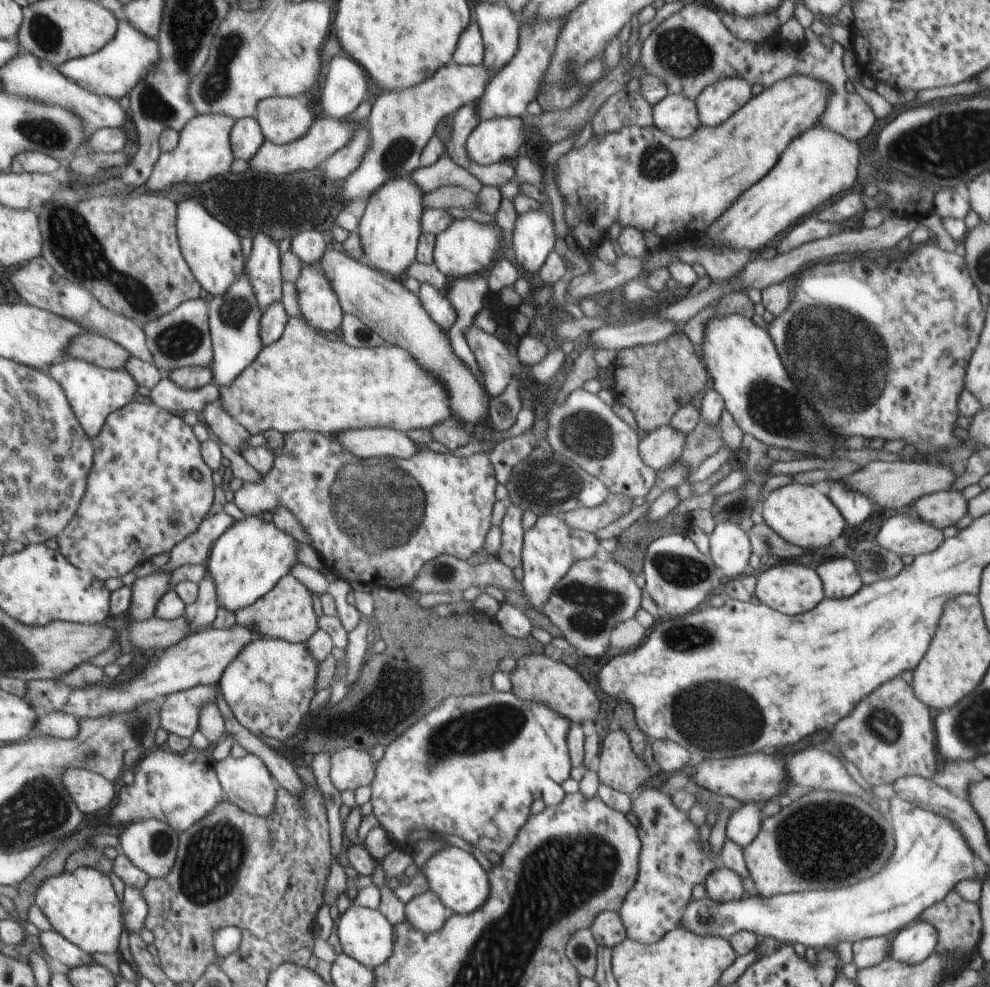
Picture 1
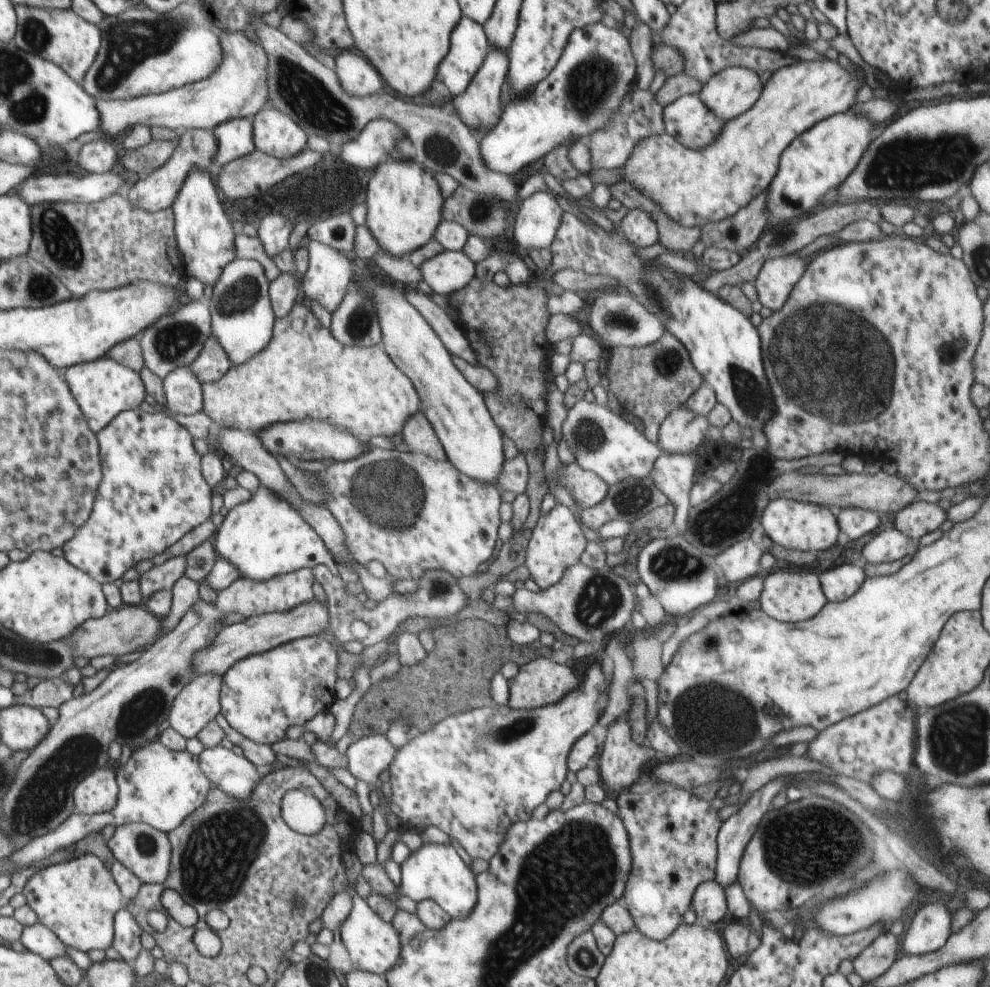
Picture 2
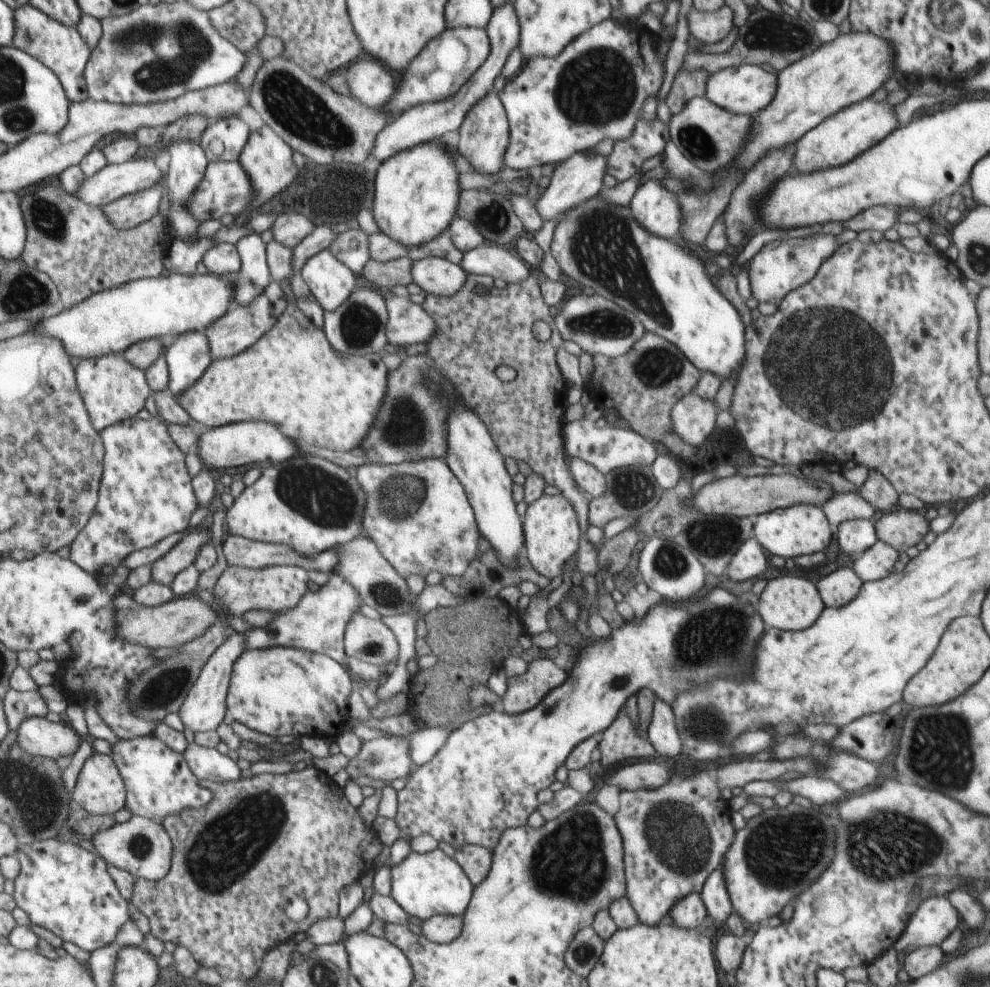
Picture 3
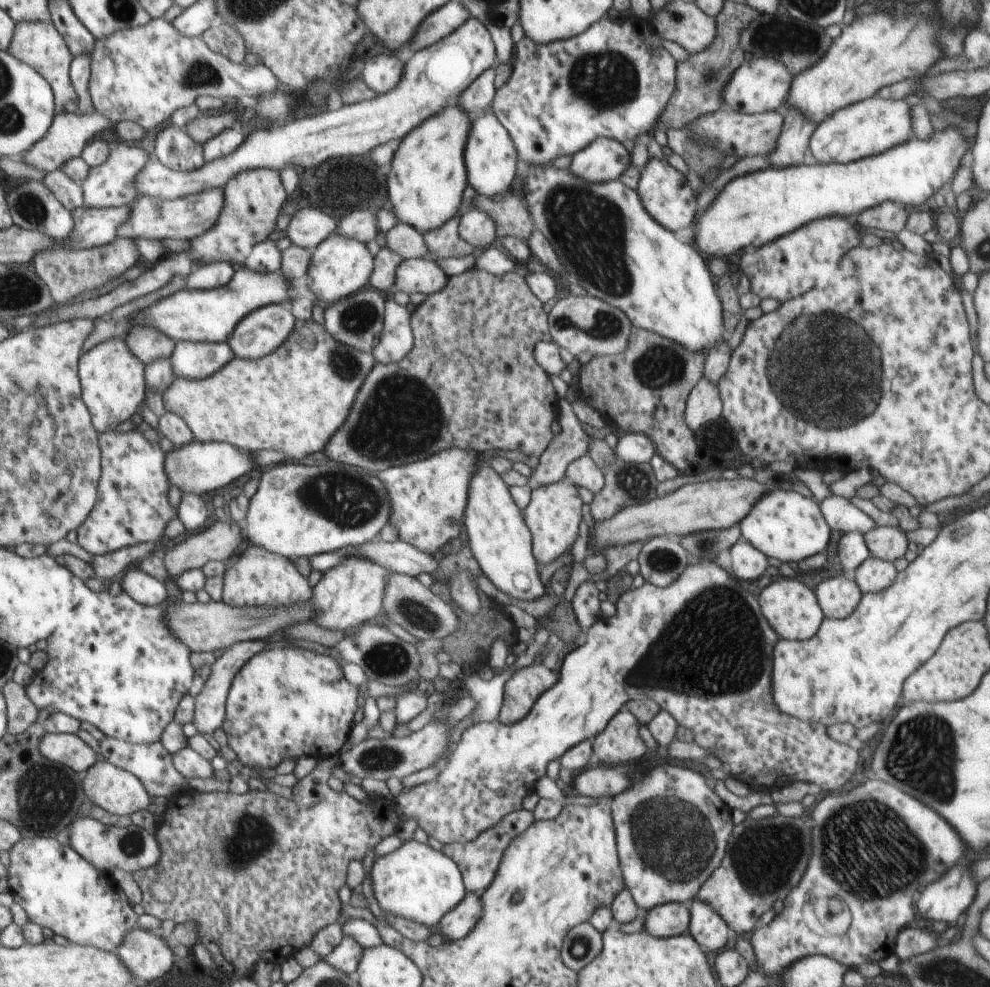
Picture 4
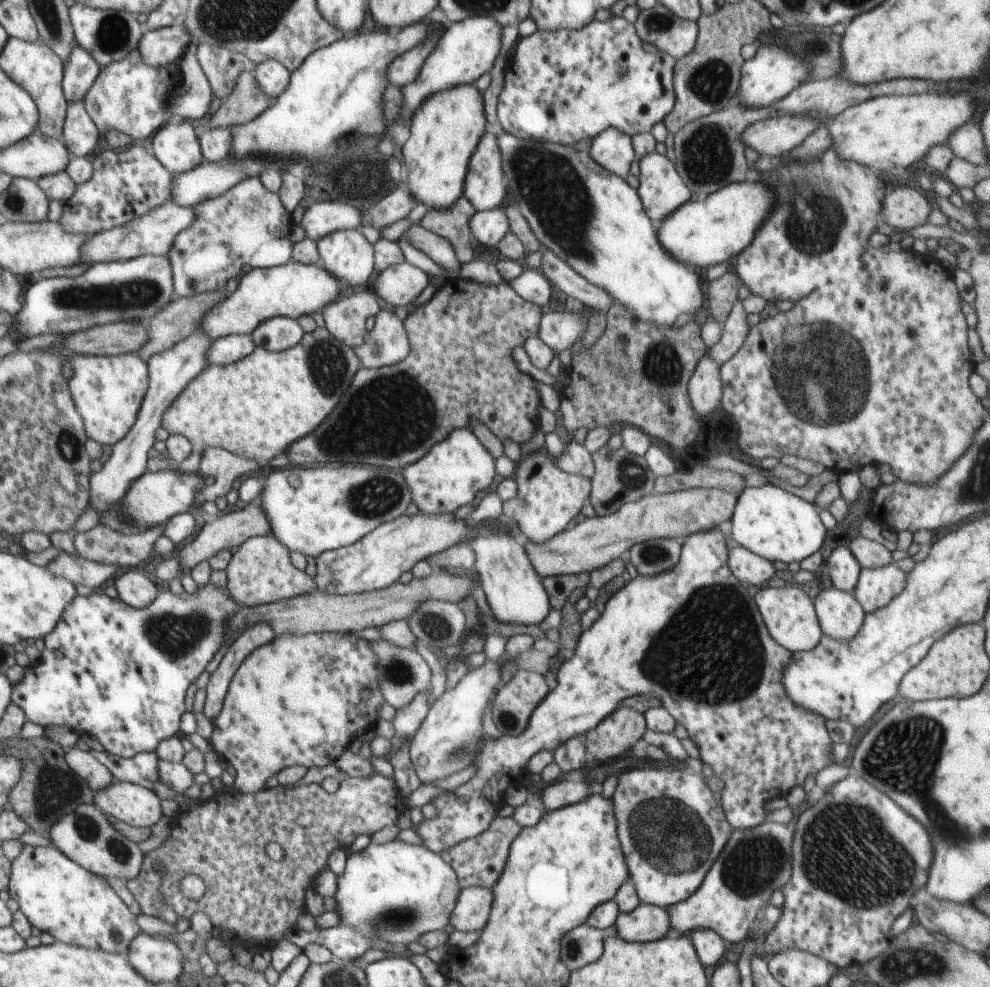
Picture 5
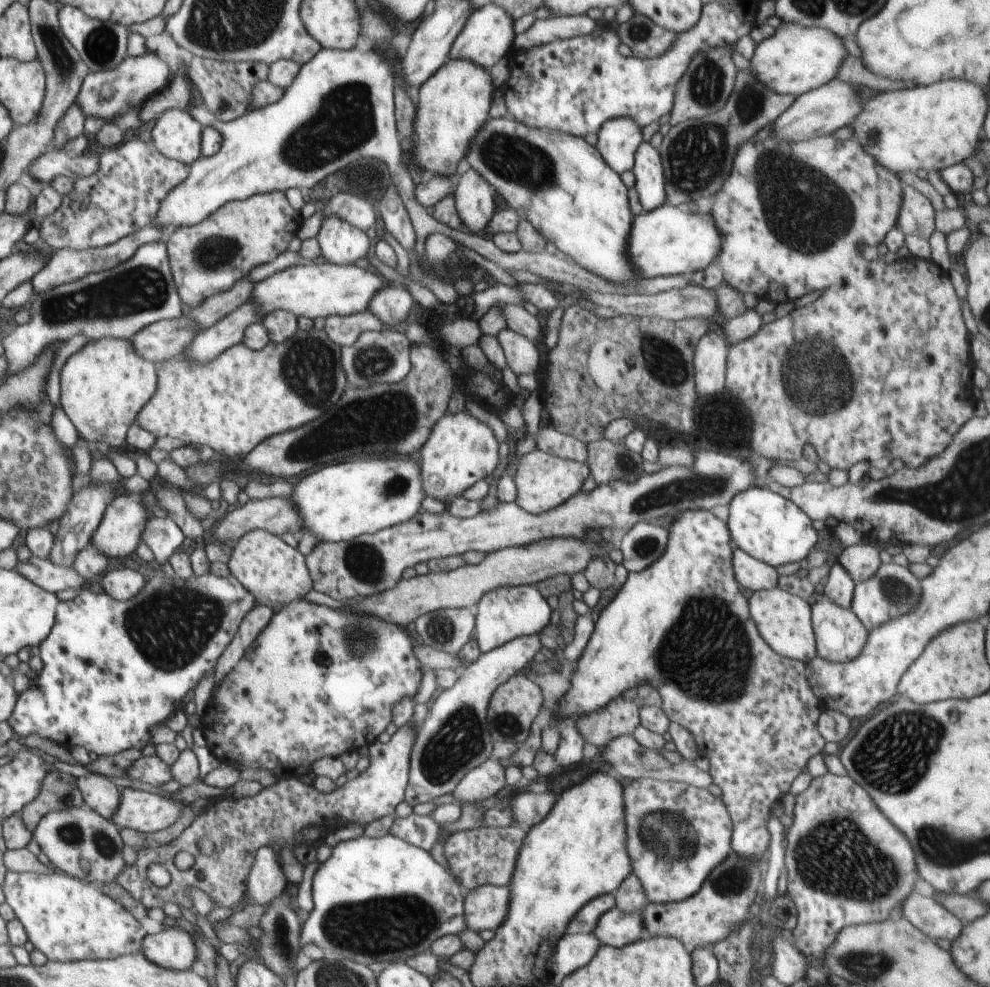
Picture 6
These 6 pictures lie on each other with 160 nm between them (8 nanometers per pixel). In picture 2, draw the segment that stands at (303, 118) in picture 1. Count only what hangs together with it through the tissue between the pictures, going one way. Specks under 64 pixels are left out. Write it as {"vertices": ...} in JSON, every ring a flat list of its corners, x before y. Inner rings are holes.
{"vertices":[[274,106,263,107,253,118,255,150,276,158,292,158,308,146,308,134,294,118]]}

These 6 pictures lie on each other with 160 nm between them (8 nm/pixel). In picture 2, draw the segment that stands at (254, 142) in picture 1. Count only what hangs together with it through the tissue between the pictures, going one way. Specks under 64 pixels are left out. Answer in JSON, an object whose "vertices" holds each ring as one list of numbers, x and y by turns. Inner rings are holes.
{"vertices":[[238,118,226,121,213,128,214,136,218,138,218,150,214,156,214,166,210,166,210,173,214,168,221,168,251,154,255,151,254,130,251,118]]}

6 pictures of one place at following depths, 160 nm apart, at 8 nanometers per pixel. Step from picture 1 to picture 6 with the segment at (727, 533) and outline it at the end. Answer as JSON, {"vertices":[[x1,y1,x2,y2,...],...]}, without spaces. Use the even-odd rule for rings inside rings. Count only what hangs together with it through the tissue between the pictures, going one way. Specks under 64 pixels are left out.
{"vertices":[[736,547,733,550,733,567,736,580,748,590,761,591,777,586,779,574,776,567,756,560]]}

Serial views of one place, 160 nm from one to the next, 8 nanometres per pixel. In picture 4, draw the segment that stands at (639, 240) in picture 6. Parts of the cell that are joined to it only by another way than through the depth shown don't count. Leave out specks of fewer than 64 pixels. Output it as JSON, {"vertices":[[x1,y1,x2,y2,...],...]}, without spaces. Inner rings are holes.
{"vertices":[[946,128,944,132,933,132,926,139,916,137,895,146,885,153,866,157,848,164,816,163,815,165,768,168,756,174,745,174,728,182,717,192,714,201,695,218,694,244,699,252,725,260,738,250,754,249,777,240,781,236,803,227,807,222,822,217,843,216,856,218,864,209,884,201,894,201,904,206,920,205,940,188,950,185,962,157,970,151,969,141,957,128]]}

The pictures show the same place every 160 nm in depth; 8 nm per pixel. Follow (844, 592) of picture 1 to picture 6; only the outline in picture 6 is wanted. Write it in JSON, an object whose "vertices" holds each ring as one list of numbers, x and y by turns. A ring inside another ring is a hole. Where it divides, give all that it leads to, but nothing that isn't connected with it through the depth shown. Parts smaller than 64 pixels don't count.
{"vertices":[[826,597,810,607,816,656,826,659,829,663,849,663,852,659,857,659,866,644,869,632,852,610,839,607]]}

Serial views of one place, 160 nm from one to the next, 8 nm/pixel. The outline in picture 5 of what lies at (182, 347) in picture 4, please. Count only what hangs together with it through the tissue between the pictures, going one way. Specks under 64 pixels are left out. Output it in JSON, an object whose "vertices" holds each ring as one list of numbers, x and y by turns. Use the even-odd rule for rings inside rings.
{"vertices":[[249,334,226,335,217,338,207,354,208,365,224,366,238,362,248,356,256,347,257,344]]}

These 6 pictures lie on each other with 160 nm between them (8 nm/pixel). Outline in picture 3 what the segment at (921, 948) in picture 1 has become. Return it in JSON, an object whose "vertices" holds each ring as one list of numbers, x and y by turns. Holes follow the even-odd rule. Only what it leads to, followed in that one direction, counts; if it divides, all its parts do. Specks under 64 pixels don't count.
{"vertices":[[945,895,924,899,895,942,895,951,900,954,908,946,940,945,960,924,958,914]]}

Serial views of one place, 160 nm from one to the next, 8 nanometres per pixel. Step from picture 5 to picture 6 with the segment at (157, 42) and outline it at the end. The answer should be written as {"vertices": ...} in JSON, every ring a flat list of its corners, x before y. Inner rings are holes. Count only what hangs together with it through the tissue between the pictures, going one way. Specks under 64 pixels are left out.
{"vertices":[[149,51,141,57,126,57,116,68,93,73,89,71,81,84,77,104,86,117,98,117,106,123,131,107,140,108,143,102,164,90,172,79,172,71,158,55]]}

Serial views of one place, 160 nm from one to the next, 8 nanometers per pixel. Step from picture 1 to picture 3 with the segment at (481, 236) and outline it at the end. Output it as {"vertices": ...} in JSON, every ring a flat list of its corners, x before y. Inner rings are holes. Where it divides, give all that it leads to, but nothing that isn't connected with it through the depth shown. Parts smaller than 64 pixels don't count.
{"vertices":[[440,257,413,261,411,266,413,282,418,284,422,291,443,297,456,294,464,286,467,274,459,264]]}

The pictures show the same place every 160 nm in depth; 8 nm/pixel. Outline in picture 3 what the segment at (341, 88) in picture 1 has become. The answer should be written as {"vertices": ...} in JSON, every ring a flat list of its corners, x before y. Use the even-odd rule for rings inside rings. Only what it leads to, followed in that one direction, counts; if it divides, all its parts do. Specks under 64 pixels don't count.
{"vertices":[[359,58,345,68,352,98,376,109,388,102,398,84,398,76,385,64]]}

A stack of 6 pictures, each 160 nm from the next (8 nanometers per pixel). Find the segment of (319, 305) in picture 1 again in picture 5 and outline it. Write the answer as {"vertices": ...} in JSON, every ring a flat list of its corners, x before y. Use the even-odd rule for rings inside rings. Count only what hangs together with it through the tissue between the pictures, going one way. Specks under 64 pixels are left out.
{"vertices":[[348,229,331,232,317,240,320,265,333,274,343,288,350,292,353,286,364,286,375,270,373,244,368,241,360,229]]}

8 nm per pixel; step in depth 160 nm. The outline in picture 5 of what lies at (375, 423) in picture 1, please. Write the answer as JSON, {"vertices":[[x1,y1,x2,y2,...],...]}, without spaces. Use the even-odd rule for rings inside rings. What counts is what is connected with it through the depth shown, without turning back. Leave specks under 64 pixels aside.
{"vertices":[[316,327,311,333,303,333,296,346,271,351,257,346,248,356,232,364,208,365,182,390,176,400,164,411,161,427,169,435,185,436,192,445,191,455,184,462,172,464,168,470,180,475,197,472,202,451,206,447,220,447,236,456,255,460,266,465,277,454,285,453,299,438,316,430,338,404,340,397,350,386,361,363,353,348,336,342,326,327]]}

